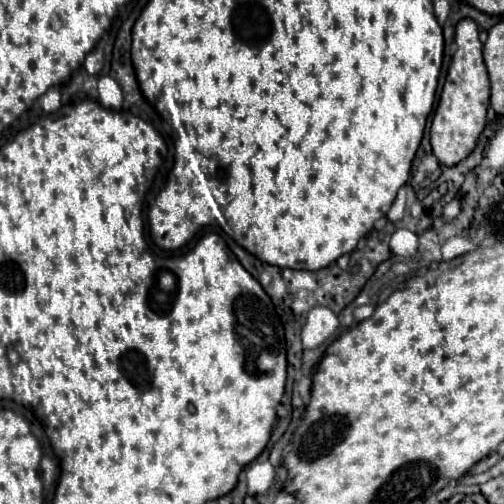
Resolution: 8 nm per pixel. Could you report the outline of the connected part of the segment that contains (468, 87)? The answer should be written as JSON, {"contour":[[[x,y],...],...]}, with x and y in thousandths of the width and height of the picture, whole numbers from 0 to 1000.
{"contour":[[[917,38],[905,50],[905,105],[889,133],[889,149],[869,196],[869,212],[857,236],[853,272],[857,272],[857,300],[881,327],[905,327],[921,312],[929,312],[944,280],[964,248],[964,220],[972,204],[972,161],[964,145],[964,129],[956,117],[956,85],[948,77],[948,50],[940,38]]]}

